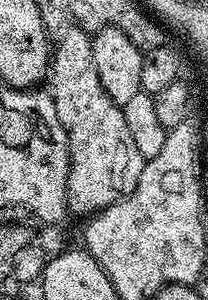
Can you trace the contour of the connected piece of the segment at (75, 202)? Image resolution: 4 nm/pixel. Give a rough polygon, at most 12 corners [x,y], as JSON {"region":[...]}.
{"region":[[69,25],[47,90],[69,142],[67,207],[136,192],[146,159]]}

